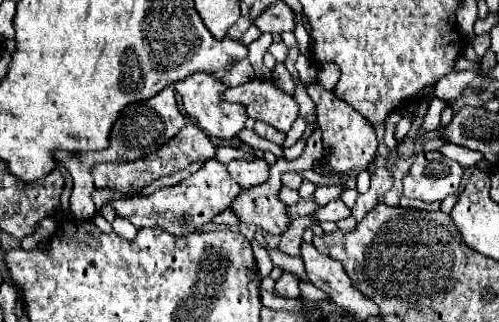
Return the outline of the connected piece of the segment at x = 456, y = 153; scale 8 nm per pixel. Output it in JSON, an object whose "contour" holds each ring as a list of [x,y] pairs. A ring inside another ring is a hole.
{"contour":[[[446,145],[446,147],[440,147],[438,151],[450,155],[454,161],[458,161],[458,163],[462,163],[462,165],[468,165],[468,167],[470,167],[470,165],[476,165],[476,163],[482,159],[482,155],[480,155],[478,151],[472,151],[472,149],[460,147],[460,145]]]}

